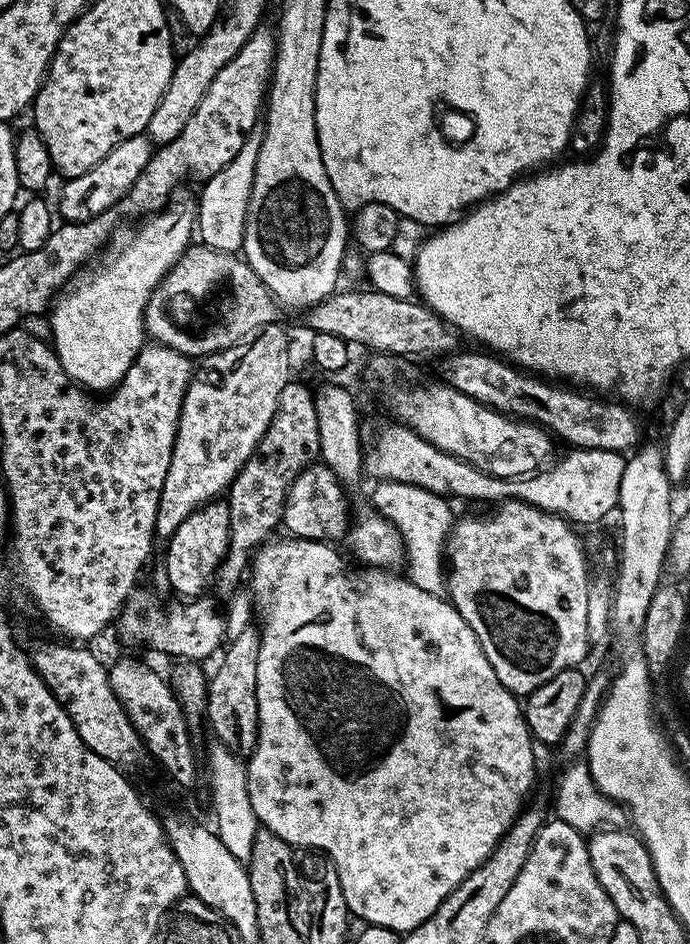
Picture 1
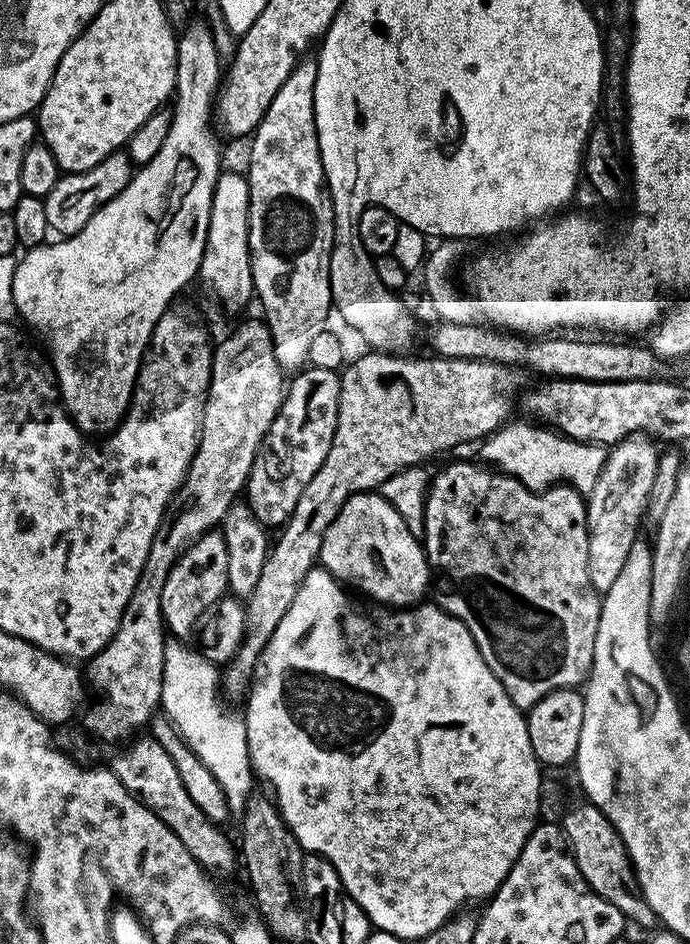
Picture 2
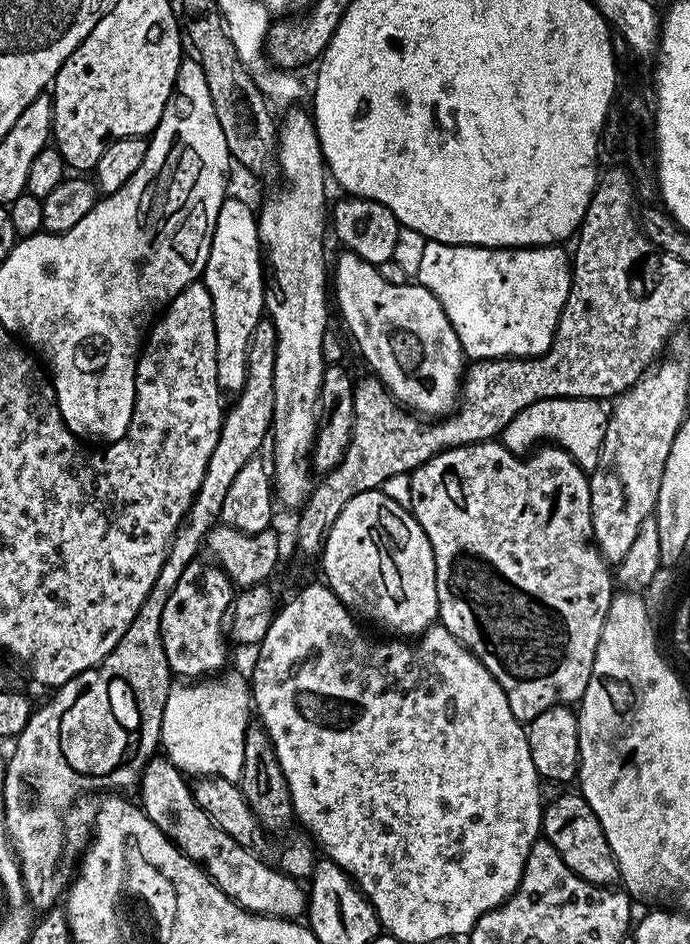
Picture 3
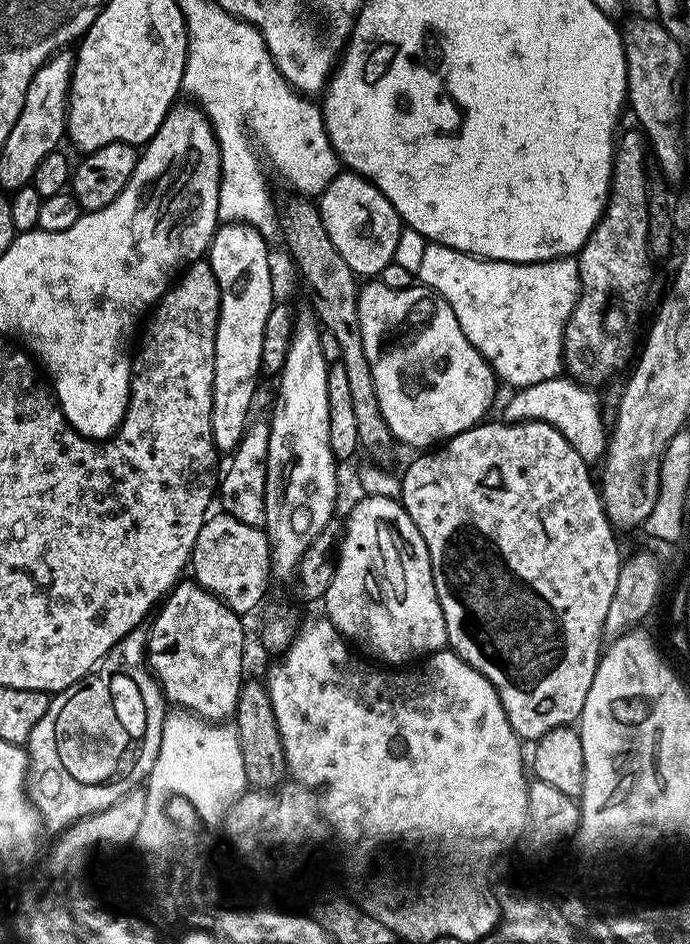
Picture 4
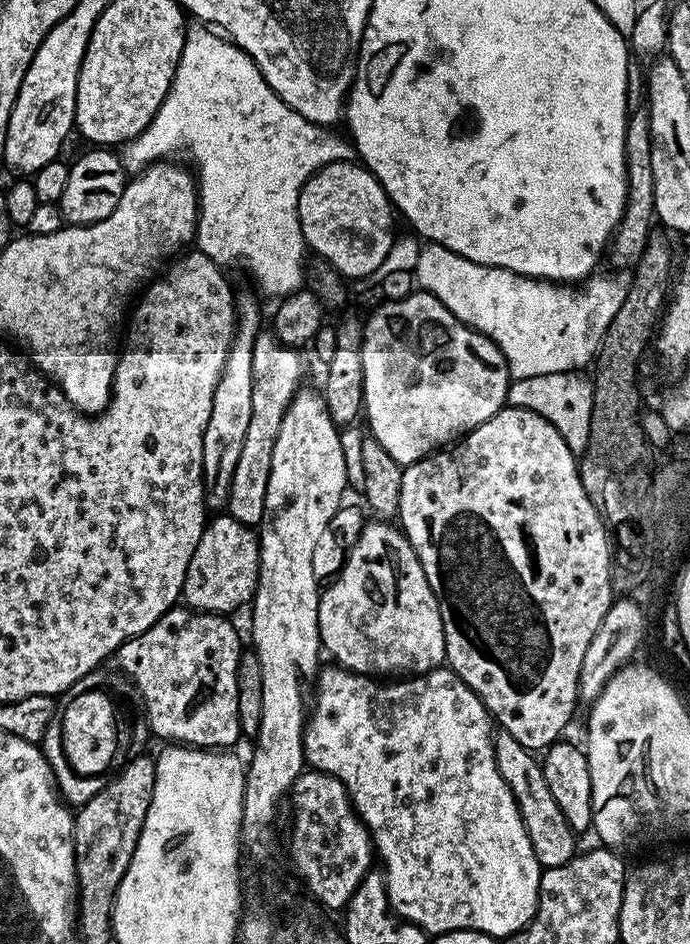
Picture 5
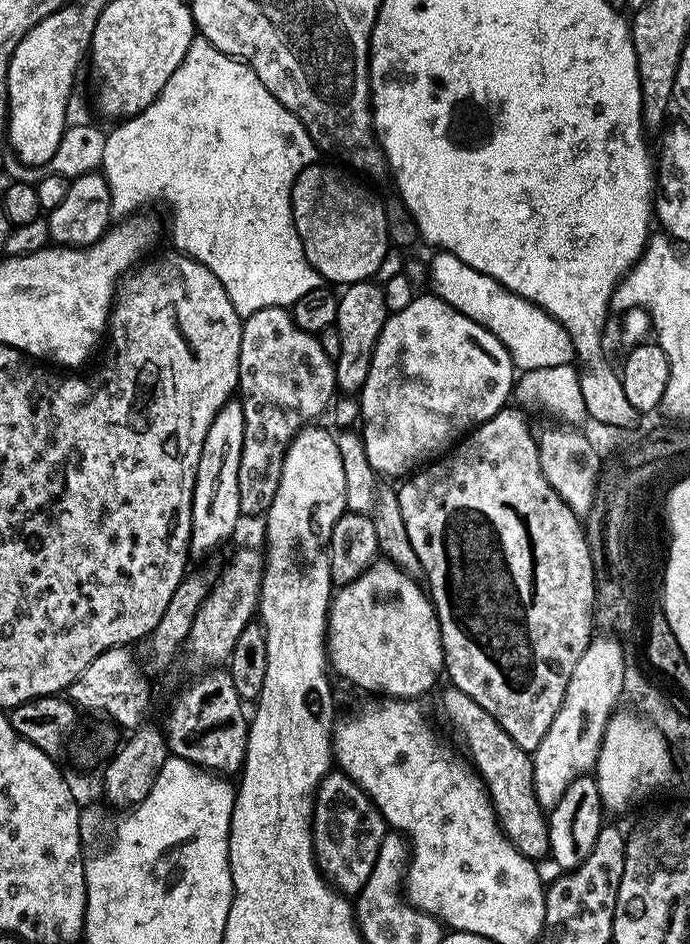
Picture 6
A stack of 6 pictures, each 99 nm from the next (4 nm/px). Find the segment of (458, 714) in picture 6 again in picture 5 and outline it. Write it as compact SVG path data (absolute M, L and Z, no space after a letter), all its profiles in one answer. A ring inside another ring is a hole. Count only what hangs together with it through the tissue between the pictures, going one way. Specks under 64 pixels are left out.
M500 730L495 733L496 761L498 770L510 786L514 798L518 802L518 810L524 819L526 830L530 834L530 846L534 846L534 854L538 858L541 869L557 868L567 864L574 855L572 827L566 822L562 810L558 810L558 802L554 802L554 794L550 794L550 786L546 786L544 769L541 761L536 760L529 749L514 739L508 732Z

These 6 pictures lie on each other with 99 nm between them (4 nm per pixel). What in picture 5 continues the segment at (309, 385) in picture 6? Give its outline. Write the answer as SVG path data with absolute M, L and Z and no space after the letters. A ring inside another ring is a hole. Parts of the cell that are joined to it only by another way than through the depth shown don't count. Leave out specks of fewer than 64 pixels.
M262 330L254 342L254 386L252 388L250 423L246 439L242 441L242 454L238 466L234 466L234 478L230 482L227 515L249 526L259 525L266 510L266 486L270 482L270 470L274 458L274 442L282 426L282 418L290 402L301 391L300 379L304 376L304 360L295 348L280 343L275 332Z

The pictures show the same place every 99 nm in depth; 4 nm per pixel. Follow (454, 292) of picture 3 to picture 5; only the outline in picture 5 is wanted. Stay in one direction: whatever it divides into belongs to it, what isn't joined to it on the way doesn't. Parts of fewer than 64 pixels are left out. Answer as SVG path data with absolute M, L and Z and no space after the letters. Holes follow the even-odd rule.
M431 242L421 247L414 275L417 285L433 300L442 302L454 318L490 338L502 350L513 381L544 374L576 374L587 364L588 368L597 357L607 327L622 306L630 283L624 274L593 275L580 286L585 288L535 280L505 268L470 262L446 250L446 246Z

